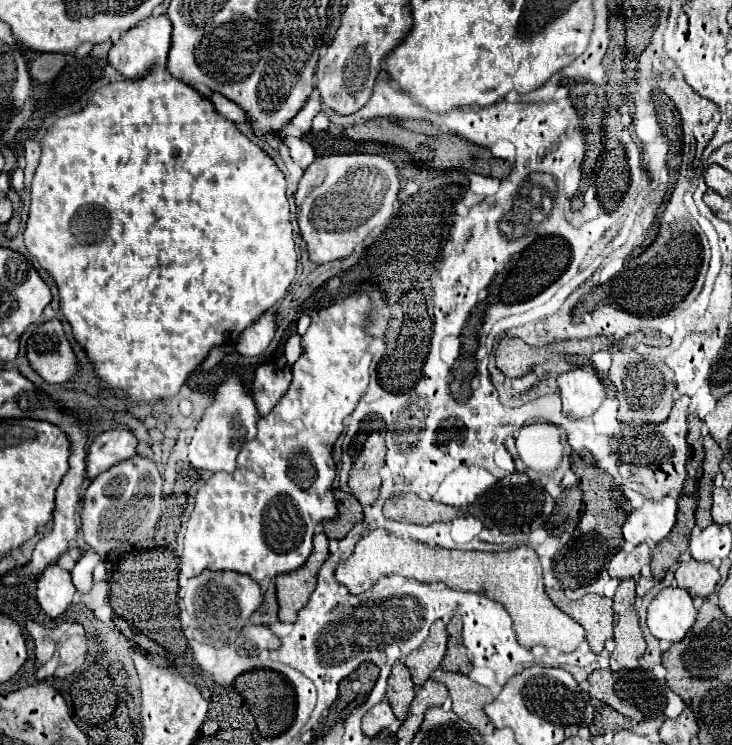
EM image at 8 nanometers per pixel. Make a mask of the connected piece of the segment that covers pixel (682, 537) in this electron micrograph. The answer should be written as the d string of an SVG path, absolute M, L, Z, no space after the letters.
M678 516L676 526L672 528L672 532L666 536L666 540L662 540L654 548L650 568L652 568L652 576L656 580L662 580L664 574L668 572L668 568L674 562L678 562L682 552L686 552L692 528L694 528L694 520L684 520L684 516Z

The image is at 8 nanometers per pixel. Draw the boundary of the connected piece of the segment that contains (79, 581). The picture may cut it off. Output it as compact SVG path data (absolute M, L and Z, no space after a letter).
M88 551L88 554L84 554L74 570L72 570L72 584L76 586L76 590L80 594L88 594L90 588L92 588L92 570L94 566L100 562L100 556L96 552Z

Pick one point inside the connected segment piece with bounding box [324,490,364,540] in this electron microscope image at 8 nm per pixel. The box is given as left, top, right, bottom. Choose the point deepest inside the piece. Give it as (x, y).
(349, 510)

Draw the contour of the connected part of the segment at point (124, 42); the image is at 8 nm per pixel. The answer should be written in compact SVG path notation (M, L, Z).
M166 14L162 16L150 16L144 20L144 24L138 24L138 28L132 28L120 36L120 42L116 42L110 48L108 62L126 78L140 78L148 74L148 70L166 68L168 50L170 50L170 38L172 38L172 24Z

